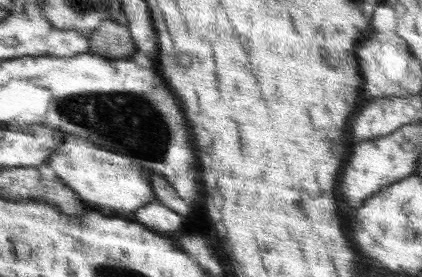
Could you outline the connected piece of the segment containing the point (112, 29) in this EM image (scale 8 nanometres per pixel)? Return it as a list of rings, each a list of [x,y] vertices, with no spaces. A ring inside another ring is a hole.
[[[104,20],[100,27],[88,33],[89,51],[105,58],[129,58],[137,51],[129,27]]]

